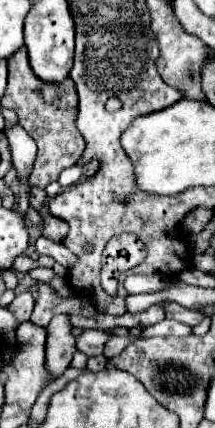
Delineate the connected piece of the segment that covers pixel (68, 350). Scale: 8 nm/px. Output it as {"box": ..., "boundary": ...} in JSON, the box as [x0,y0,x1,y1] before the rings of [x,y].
{"box":[46,314,76,378],"boundary":[[[58,314],[48,324],[46,340],[46,368],[56,378],[60,376],[76,352],[76,336],[72,334],[72,324],[68,314]]]}

